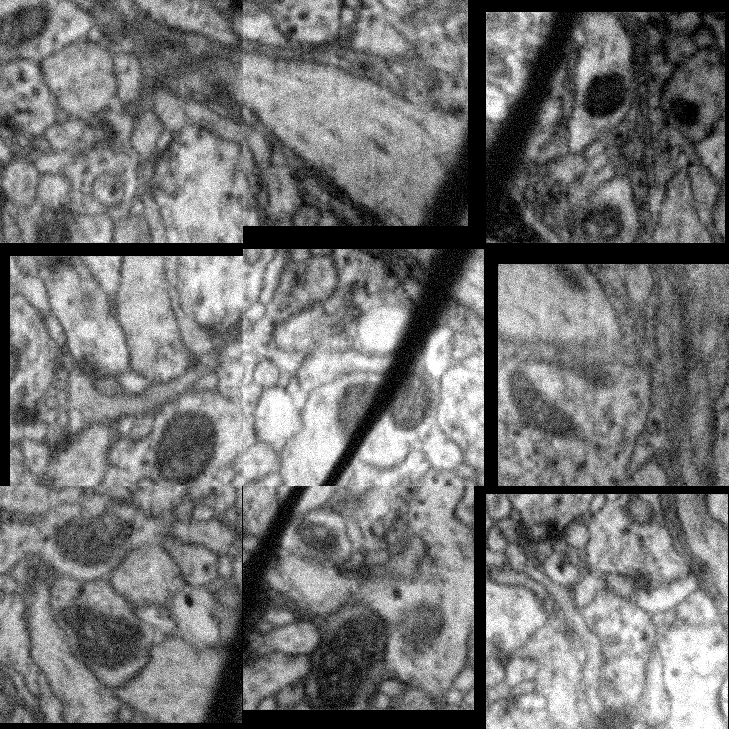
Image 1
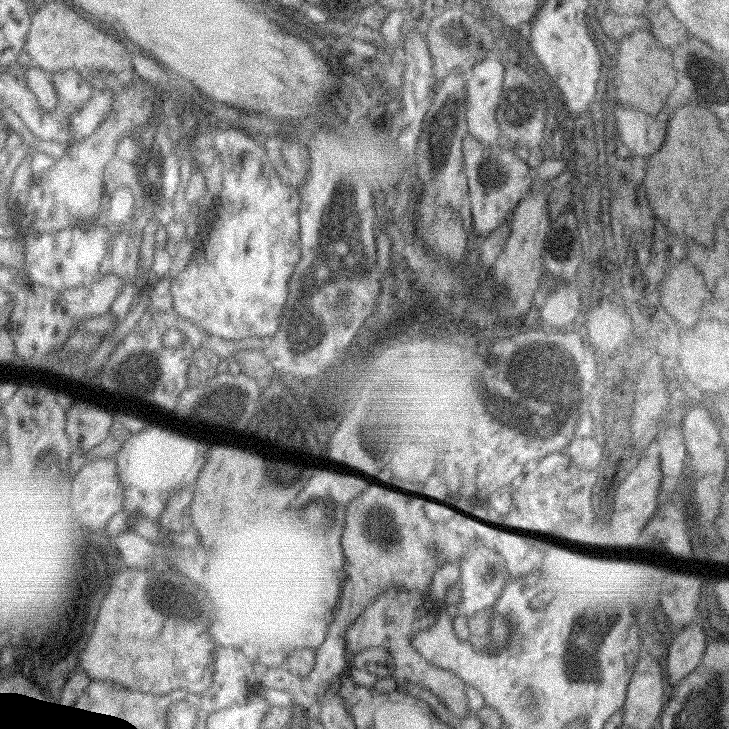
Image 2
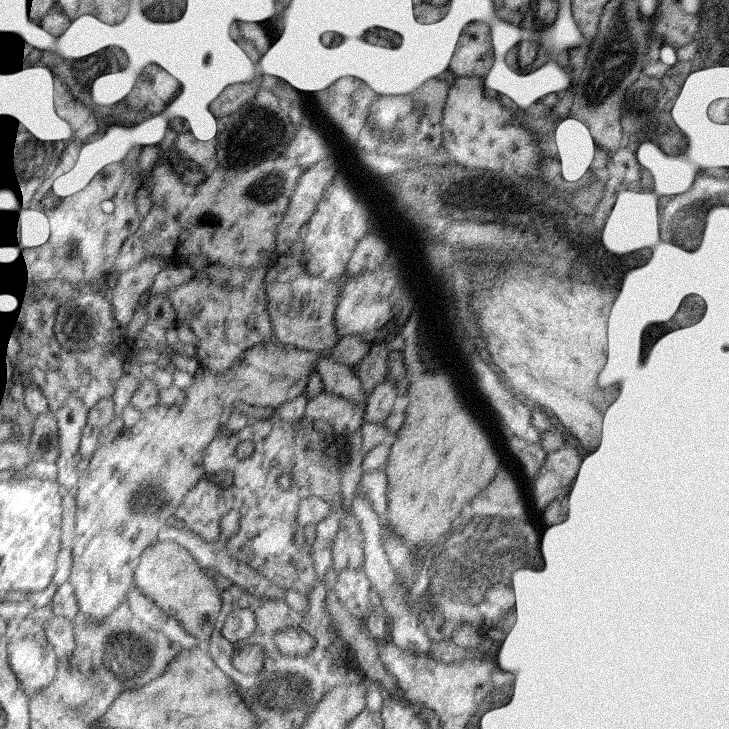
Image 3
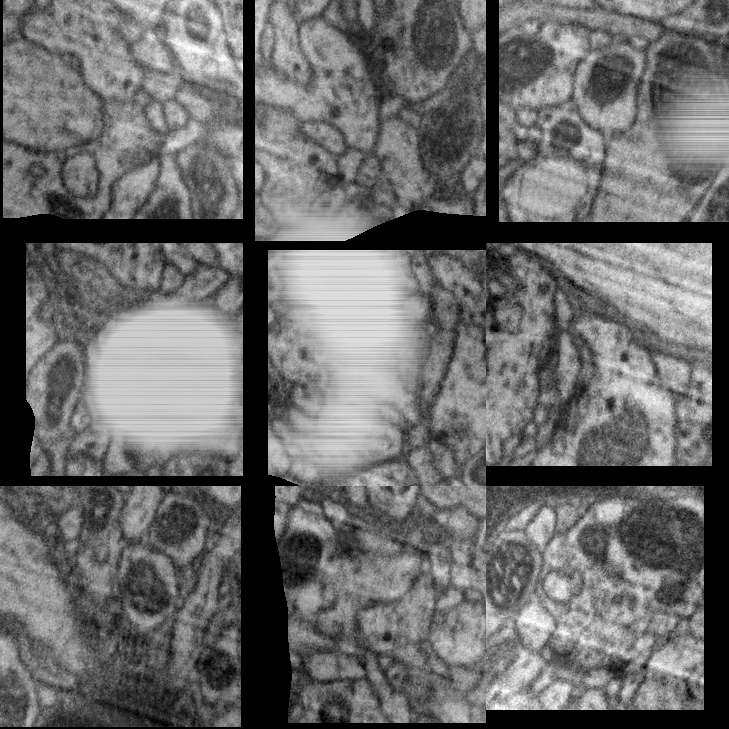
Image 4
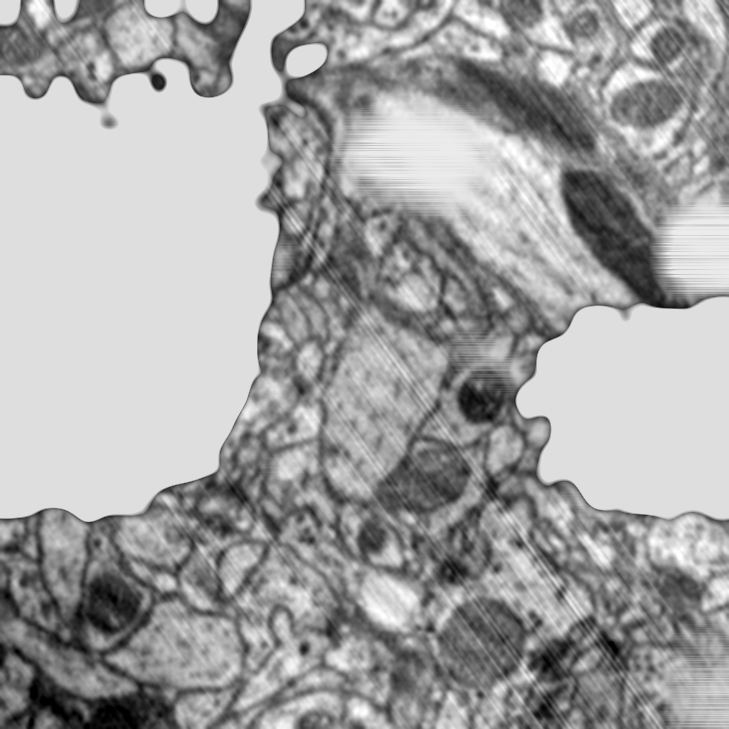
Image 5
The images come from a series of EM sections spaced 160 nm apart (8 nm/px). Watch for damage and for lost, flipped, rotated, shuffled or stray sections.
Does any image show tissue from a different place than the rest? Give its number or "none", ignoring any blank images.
none

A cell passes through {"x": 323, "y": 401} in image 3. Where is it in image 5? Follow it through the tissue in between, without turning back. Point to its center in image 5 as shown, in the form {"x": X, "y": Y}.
{"x": 274, "y": 335}

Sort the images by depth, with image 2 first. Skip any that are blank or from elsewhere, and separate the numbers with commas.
2, 4, 1, 5, 3

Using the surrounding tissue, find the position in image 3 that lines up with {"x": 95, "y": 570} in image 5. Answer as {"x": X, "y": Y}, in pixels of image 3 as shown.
{"x": 127, "y": 620}

